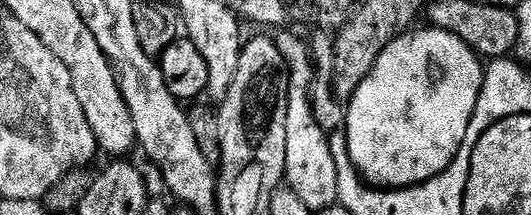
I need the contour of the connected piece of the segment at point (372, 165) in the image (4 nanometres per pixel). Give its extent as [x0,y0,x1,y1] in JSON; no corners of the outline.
[345,29,484,189]

